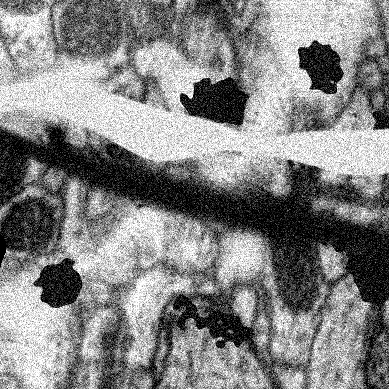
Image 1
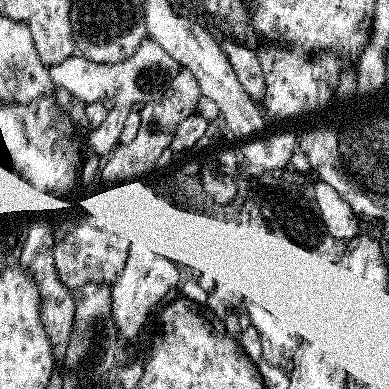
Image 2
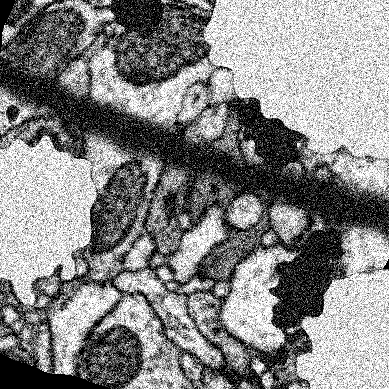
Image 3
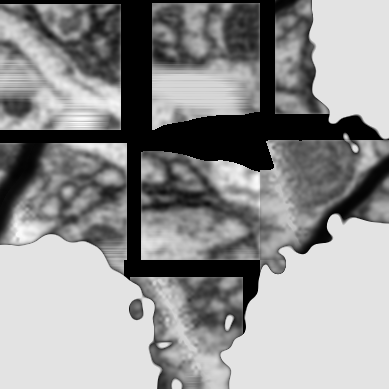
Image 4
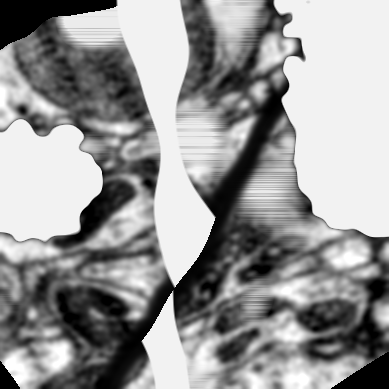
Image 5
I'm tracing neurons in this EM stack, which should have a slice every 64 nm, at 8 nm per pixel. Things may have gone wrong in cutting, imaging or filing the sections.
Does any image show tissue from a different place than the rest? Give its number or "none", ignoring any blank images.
3

